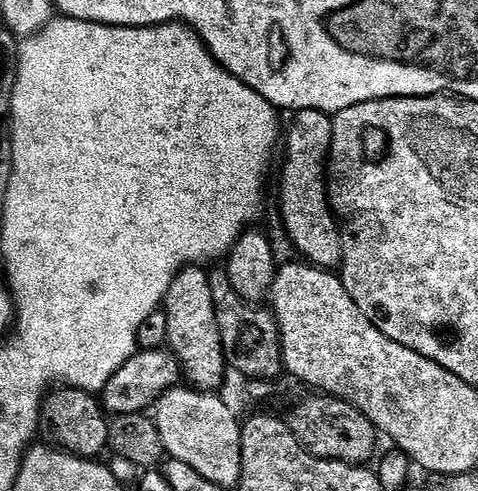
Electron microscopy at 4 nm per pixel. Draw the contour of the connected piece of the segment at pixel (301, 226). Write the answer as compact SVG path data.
M297 111L292 128L287 128L288 158L280 179L280 219L293 248L305 255L311 266L339 268L342 257L340 225L328 197L328 157L332 154L332 120L327 111Z

